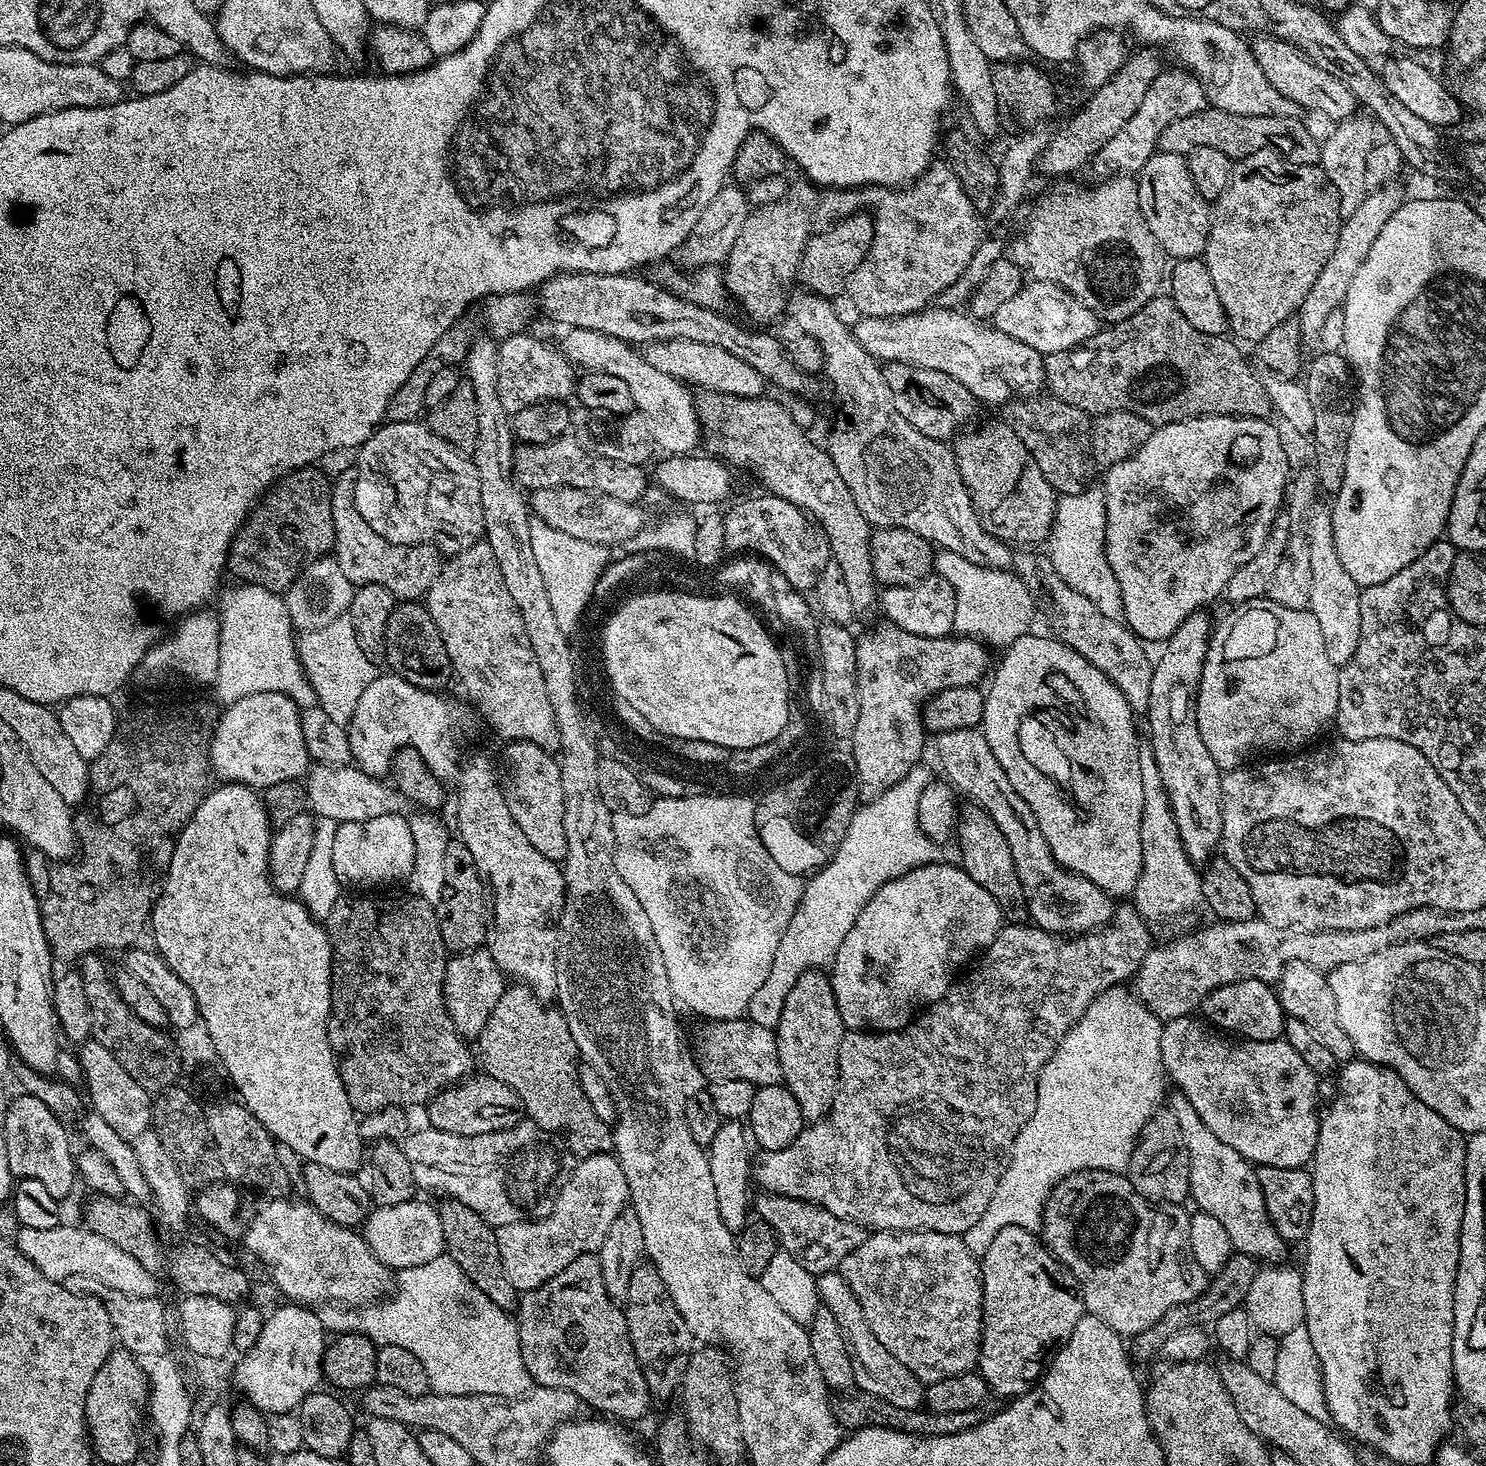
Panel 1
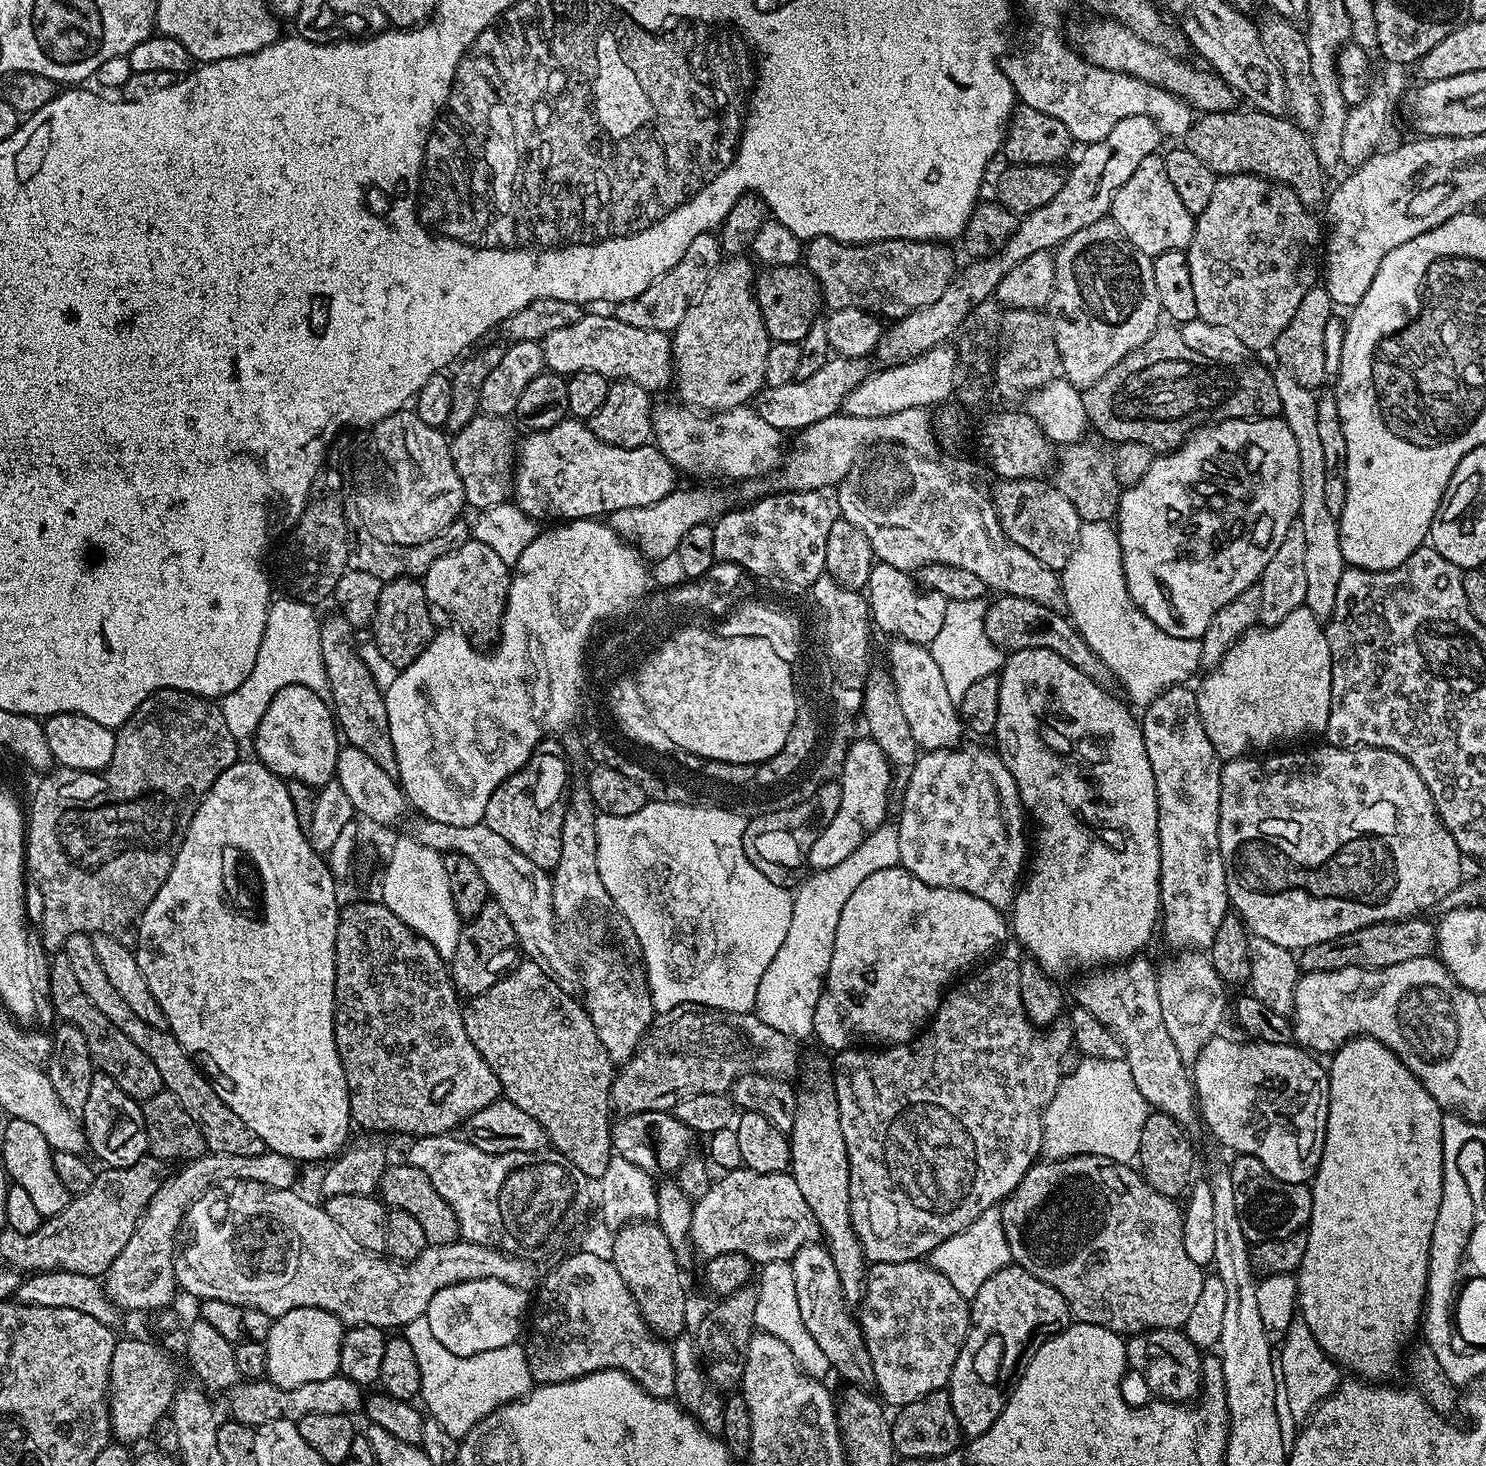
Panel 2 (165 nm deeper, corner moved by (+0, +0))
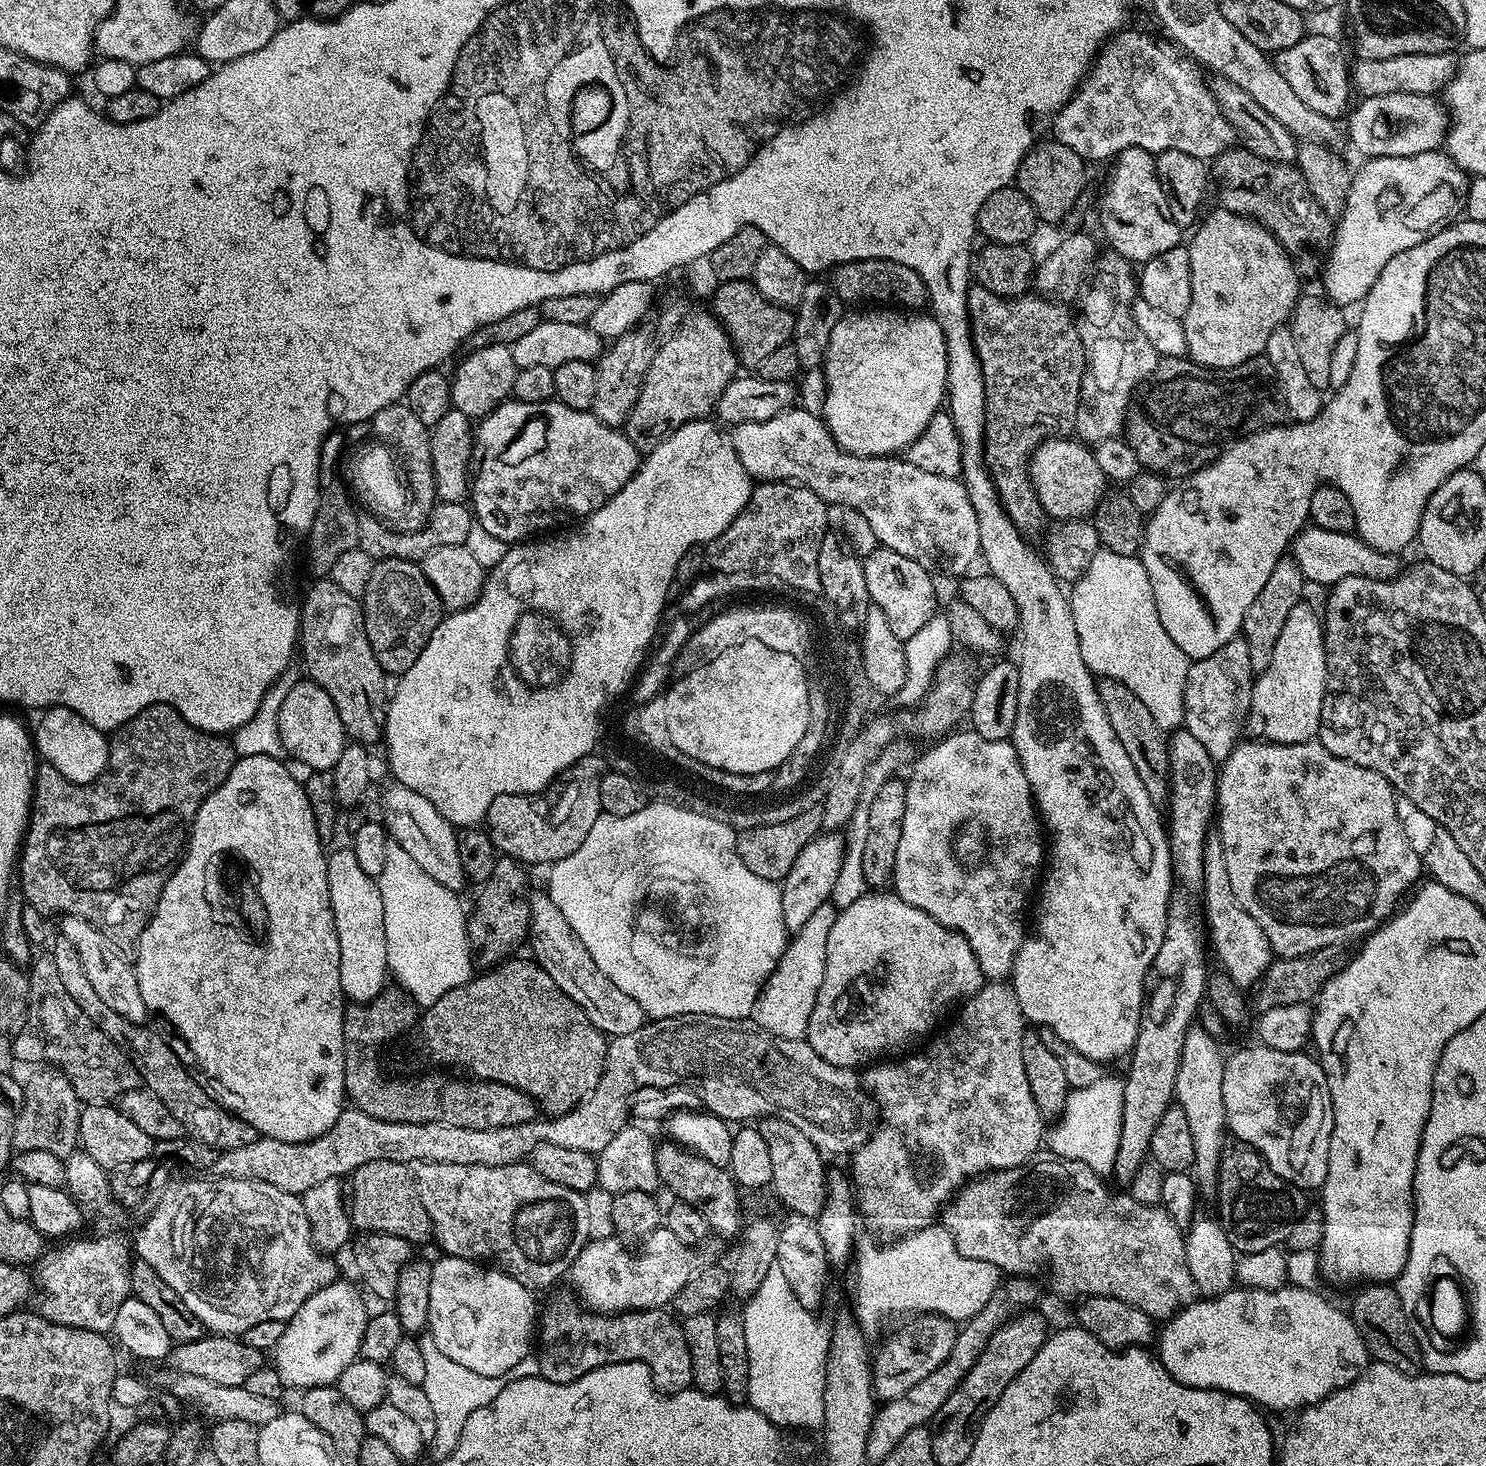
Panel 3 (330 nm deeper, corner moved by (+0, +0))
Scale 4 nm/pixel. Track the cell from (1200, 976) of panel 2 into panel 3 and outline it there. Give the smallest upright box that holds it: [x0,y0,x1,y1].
[1175,1026,1226,1193]

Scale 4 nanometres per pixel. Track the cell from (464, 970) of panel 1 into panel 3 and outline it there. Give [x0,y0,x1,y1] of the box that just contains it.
[468,855,530,966]

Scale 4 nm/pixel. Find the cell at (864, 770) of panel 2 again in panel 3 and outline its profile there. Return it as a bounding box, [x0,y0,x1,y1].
[780,830,845,933]

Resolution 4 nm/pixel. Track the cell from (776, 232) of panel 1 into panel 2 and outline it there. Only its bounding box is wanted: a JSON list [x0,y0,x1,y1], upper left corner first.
[671,254,770,414]

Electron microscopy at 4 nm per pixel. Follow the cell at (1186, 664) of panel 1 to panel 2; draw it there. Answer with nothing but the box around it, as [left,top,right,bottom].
[1142,686,1230,950]

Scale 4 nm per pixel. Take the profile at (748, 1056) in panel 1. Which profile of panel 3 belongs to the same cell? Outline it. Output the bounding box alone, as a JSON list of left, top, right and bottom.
[758,1116,828,1218]

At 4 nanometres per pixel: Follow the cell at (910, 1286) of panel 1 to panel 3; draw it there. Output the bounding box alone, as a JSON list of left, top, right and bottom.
[872,1314,958,1401]

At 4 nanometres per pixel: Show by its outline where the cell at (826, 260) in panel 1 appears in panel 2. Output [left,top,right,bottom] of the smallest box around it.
[754,264,822,344]

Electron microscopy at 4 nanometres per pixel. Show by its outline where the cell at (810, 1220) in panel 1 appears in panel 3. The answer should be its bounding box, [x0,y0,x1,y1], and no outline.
[570,1226,702,1314]

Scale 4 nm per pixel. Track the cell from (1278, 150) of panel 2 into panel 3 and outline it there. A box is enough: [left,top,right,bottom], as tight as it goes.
[1213,146,1332,254]

